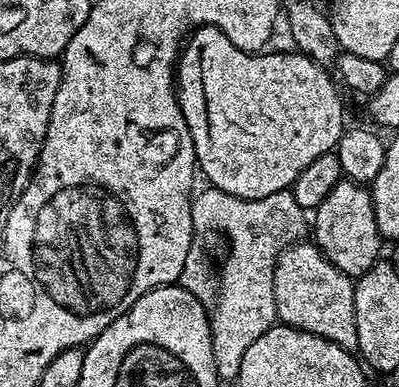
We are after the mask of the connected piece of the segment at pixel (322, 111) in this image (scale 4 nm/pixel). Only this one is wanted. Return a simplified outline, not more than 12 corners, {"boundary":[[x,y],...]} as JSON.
{"boundary":[[204,24],[174,73],[196,162],[247,200],[289,191],[346,131],[300,51]]}

